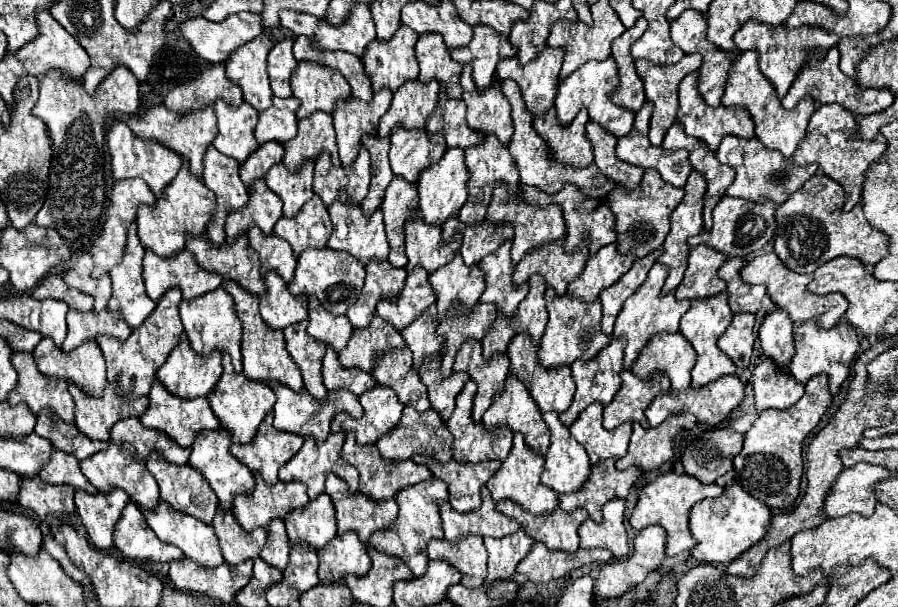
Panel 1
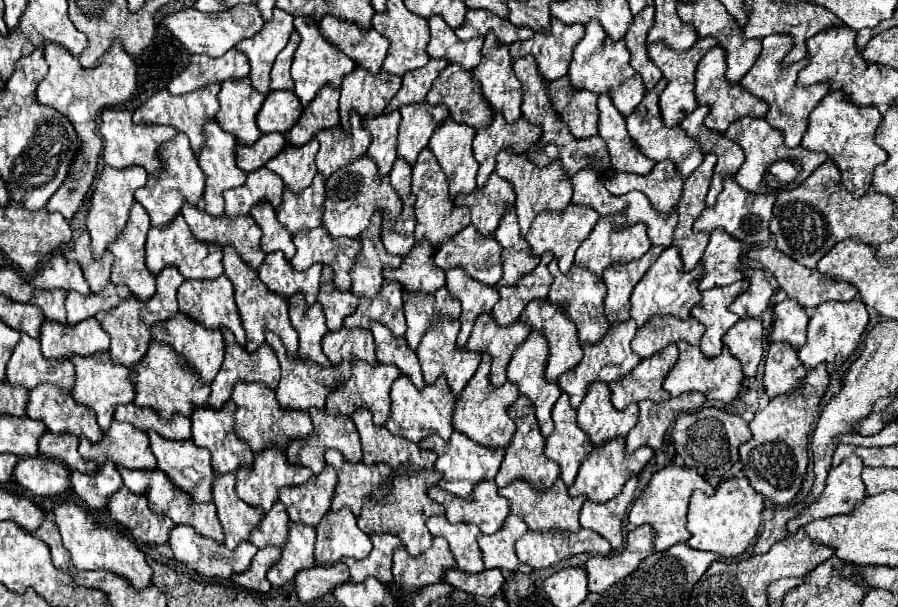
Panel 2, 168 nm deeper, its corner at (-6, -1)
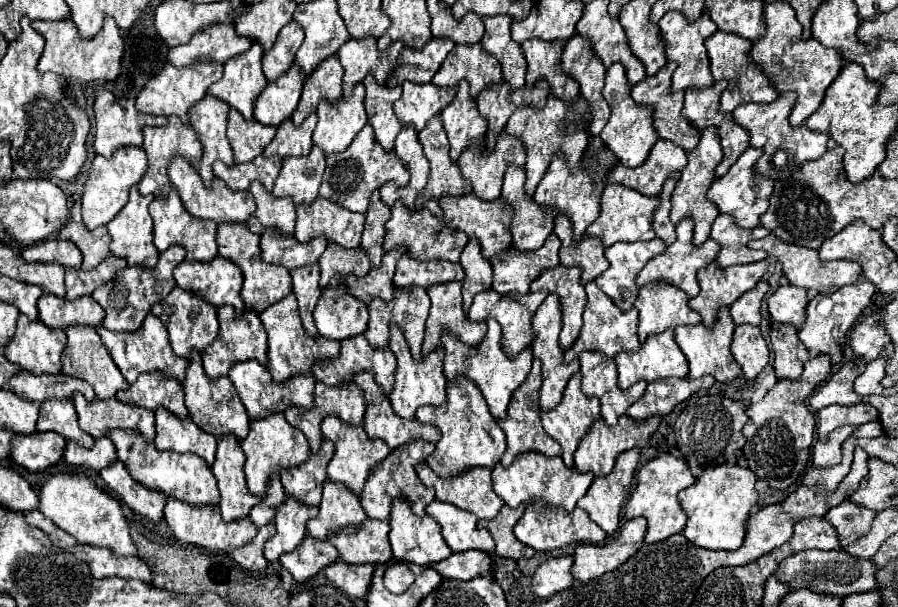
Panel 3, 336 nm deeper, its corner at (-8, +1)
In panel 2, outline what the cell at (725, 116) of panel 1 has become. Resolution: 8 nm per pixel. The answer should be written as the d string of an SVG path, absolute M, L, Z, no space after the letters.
M722 46L710 48L704 54L704 58L700 60L700 64L698 64L696 88L694 88L698 104L708 104L710 106L710 114L706 116L704 124L710 130L718 130L718 132L724 132L736 118L742 118L742 116L758 116L758 118L762 118L768 112L768 104L762 98L756 98L754 94L748 94L748 90L744 90L740 84L730 86L732 82L728 82L724 78L724 70L726 70L724 58L726 58L726 54L724 54Z

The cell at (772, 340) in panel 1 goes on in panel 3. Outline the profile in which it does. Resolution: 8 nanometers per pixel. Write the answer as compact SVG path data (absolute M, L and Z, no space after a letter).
M782 286L768 298L768 312L776 322L794 324L802 328L806 322L806 290L796 286Z

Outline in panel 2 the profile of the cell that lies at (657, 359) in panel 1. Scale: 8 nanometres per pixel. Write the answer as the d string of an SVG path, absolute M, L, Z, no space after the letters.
M652 318L652 322L638 328L636 338L632 340L632 350L640 358L648 358L670 342L686 340L692 344L700 344L700 338L704 334L704 326L696 322L694 318L680 320L680 318Z

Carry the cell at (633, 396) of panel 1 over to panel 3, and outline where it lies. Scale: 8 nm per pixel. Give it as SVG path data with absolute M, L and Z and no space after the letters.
M666 330L662 334L650 336L646 344L642 344L640 352L622 352L618 360L614 360L618 366L618 388L628 390L632 384L644 380L644 382L656 382L666 378L684 378L688 372L688 360L684 358L680 346L674 340L674 330Z

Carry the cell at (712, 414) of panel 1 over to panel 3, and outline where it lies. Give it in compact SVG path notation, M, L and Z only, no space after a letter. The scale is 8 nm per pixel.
M726 308L720 310L718 314L718 322L712 326L712 328L706 328L704 324L698 324L698 326L678 326L674 332L676 332L676 342L680 346L680 350L684 352L686 360L688 360L688 376L690 380L694 378L702 378L706 374L714 376L716 382L720 384L726 384L726 382L732 382L738 374L742 374L740 370L740 364L734 360L732 352L730 352L730 342L732 342L732 332L734 332L734 324L732 324L732 318L728 314Z

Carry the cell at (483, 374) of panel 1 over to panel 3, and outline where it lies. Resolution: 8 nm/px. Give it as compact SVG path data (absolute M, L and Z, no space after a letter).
M486 290L474 298L468 316L474 322L486 322L488 318L494 318L502 326L502 350L504 350L504 354L508 358L516 358L518 352L522 352L522 348L526 348L528 342L532 340L530 318L534 316L536 308L542 304L542 300L546 296L548 296L546 292L534 292L534 294L530 292L526 296L498 296L498 292L494 292L494 290Z

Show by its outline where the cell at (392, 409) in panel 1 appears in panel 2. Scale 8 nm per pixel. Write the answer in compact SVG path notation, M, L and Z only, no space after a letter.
M352 362L352 378L348 380L348 384L340 386L340 390L332 390L332 394L328 394L326 412L352 414L358 406L366 406L374 414L374 424L382 426L390 416L390 404L392 404L390 388L398 376L400 376L400 370L392 364L378 362L378 366L368 366L368 362Z

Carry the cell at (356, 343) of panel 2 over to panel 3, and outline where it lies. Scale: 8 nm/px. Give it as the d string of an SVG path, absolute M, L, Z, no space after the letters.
M338 280L322 292L314 310L314 322L320 336L340 342L366 332L368 308L360 300L348 296L346 286L336 284Z

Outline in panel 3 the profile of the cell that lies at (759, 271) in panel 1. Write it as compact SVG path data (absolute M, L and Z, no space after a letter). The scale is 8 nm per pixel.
M766 236L762 240L754 240L748 246L750 248L762 248L770 256L774 256L782 264L784 276L788 278L788 282L792 286L800 286L800 288L806 288L806 290L816 290L818 294L830 294L832 290L836 290L840 286L854 284L854 282L858 282L860 272L862 272L862 268L858 268L858 264L846 262L846 260L838 260L838 262L826 264L826 262L822 262L818 258L816 250L808 250L808 248L802 248L802 246L796 246L796 244L784 244L776 236Z

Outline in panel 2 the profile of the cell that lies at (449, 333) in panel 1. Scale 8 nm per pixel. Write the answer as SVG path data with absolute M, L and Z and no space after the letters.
M458 266L452 270L446 270L446 286L462 302L462 314L460 314L460 334L458 334L458 346L464 346L470 330L474 326L476 316L484 312L492 312L494 304L498 302L500 294L494 286L484 286L484 282L476 282L474 278L468 278L464 270Z

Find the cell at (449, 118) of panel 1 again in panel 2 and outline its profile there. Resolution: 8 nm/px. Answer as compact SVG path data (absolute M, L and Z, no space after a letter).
M448 64L438 74L426 100L430 104L446 104L456 122L470 124L476 130L488 126L494 116L488 110L488 102L480 98L480 86L476 86L472 72L458 64Z

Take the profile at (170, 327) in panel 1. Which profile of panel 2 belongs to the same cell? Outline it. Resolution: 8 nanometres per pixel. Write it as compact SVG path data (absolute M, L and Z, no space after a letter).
M166 266L158 276L156 276L156 294L148 298L148 302L140 302L136 296L124 298L116 310L108 310L102 314L96 314L98 322L106 328L110 334L110 354L112 362L122 364L122 366L132 366L134 362L140 362L148 350L148 340L150 340L150 326L168 320L178 312L178 302L176 302L176 290L184 282L182 274L174 266Z

